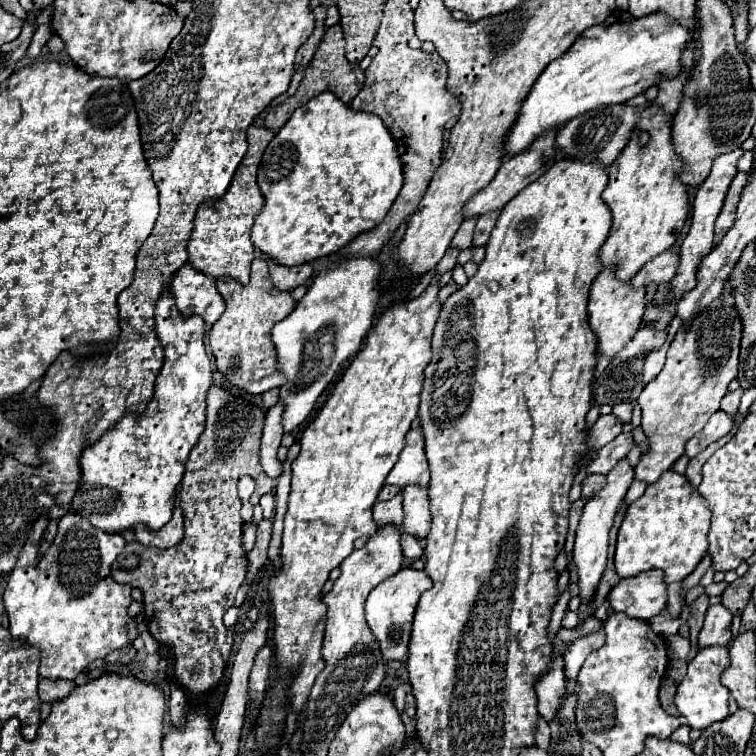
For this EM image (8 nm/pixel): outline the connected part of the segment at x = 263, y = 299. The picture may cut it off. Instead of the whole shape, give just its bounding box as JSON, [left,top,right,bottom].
[208,257,296,395]

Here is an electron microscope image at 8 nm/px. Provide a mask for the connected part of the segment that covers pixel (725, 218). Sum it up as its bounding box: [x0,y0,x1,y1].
[714,171,748,243]

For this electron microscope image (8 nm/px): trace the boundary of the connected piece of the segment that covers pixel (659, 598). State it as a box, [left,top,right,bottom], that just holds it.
[608,569,668,621]

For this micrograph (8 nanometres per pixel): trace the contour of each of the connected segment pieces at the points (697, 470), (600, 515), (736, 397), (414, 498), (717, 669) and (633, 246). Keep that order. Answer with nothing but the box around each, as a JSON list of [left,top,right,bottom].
[[686,427,736,489],[574,459,634,629],[722,387,742,415],[402,487,432,539],[674,647,730,729],[600,107,688,283]]

